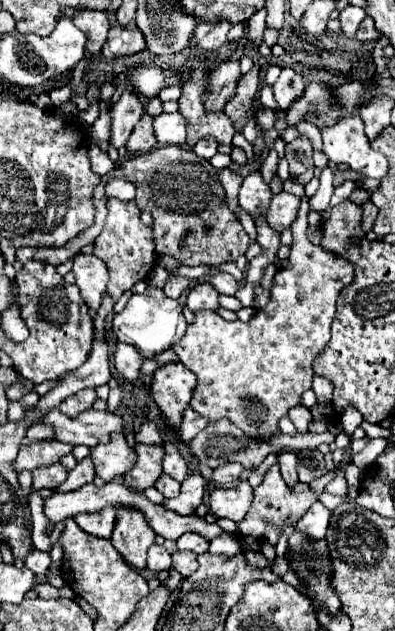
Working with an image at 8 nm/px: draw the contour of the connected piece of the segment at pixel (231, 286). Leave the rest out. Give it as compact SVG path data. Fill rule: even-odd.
M215 273L211 277L211 285L219 291L219 293L225 293L225 295L235 295L235 291L239 289L239 283L235 281L233 275L229 273Z

